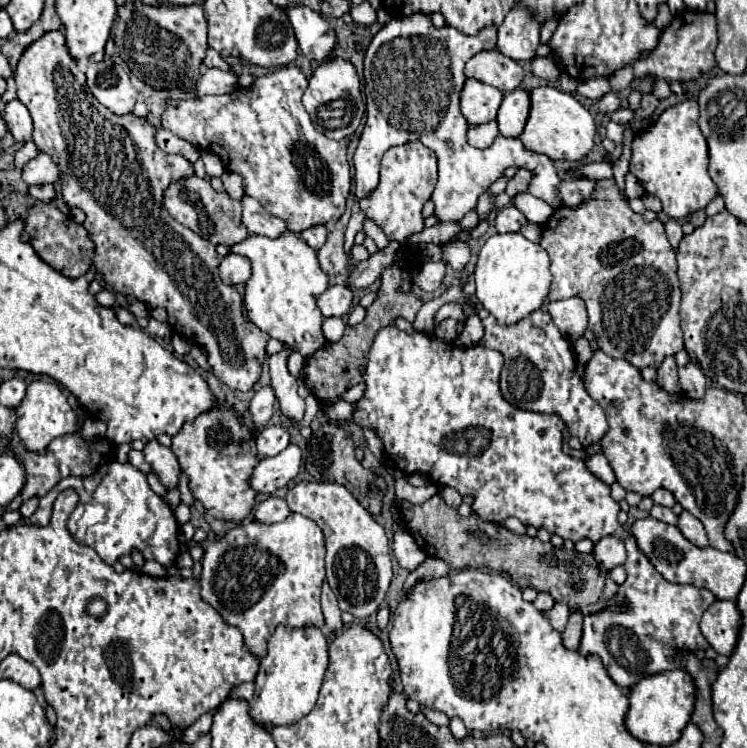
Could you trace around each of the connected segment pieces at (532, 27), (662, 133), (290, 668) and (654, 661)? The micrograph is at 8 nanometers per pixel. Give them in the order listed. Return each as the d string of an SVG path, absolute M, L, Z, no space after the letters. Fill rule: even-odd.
M516 5L498 27L498 51L514 61L530 61L540 45L540 23Z
M694 99L666 109L650 129L634 137L630 173L636 175L646 193L662 201L664 213L676 221L704 209L718 195L708 175L708 145L698 129L698 103Z
M276 629L270 637L266 657L260 661L259 671L255 678L255 693L250 701L250 717L256 725L272 729L276 725L294 725L300 717L308 715L318 699L318 689L322 685L324 671L328 667L328 643L322 629Z
M630 535L624 545L628 551L628 559L624 563L628 577L618 587L618 595L610 601L608 609L584 617L578 651L584 655L598 655L610 679L620 689L630 689L646 675L678 669L678 649L696 651L708 647L698 623L716 597L706 589L696 589L694 585L676 585L666 581L636 549L636 541ZM622 599L626 599L626 605L620 605Z

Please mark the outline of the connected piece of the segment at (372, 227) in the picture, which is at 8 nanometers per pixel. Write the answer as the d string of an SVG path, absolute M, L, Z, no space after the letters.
M364 219L362 231L364 231L368 237L372 237L372 239L376 241L378 249L384 249L384 247L386 247L386 237L384 237L384 233L378 229L378 225L376 225L372 219Z

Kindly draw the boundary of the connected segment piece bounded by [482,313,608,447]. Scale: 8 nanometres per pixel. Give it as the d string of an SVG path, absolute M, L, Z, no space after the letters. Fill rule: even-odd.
M532 313L514 325L498 325L494 317L486 317L484 323L484 337L482 345L496 349L504 357L504 369L500 375L500 387L504 389L504 397L512 401L512 405L536 413L554 413L564 419L566 427L570 429L570 435L580 439L584 447L598 443L600 437L608 431L608 423L604 417L602 407L586 393L582 379L576 375L574 369L566 369L562 357L574 365L574 353L572 353L572 343L560 335L560 331L554 327L552 335L542 327L534 325ZM570 351L570 353L568 353ZM562 355L562 357L560 357Z

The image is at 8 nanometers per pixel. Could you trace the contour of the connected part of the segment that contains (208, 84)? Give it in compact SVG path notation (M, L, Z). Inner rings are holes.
M208 69L200 81L198 81L198 91L196 95L220 95L220 93L230 93L236 89L236 75L222 71L222 69Z

